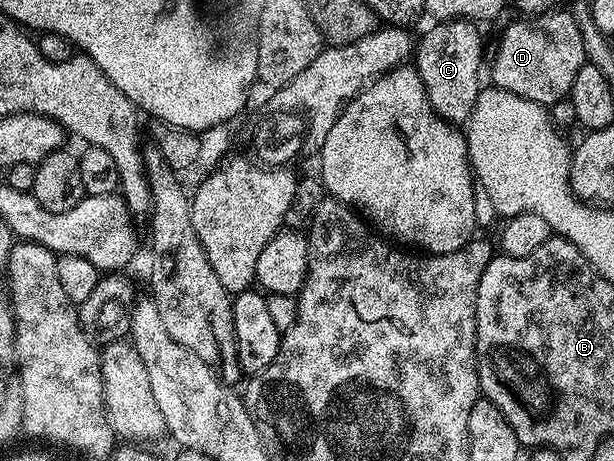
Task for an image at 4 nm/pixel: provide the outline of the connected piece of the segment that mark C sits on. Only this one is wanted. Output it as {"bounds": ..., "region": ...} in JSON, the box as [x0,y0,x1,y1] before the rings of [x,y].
{"bounds":[416,19,482,125],"region":[[[447,19],[433,26],[418,43],[416,70],[434,112],[450,123],[462,125],[469,119],[480,90],[478,70],[482,67],[482,35],[478,32],[479,24],[469,19]]]}

